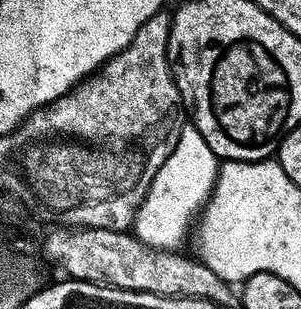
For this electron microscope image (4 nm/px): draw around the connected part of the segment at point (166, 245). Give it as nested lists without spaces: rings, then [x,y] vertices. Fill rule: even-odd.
[[[193,126],[183,127],[175,152],[168,158],[168,162],[162,164],[160,174],[156,174],[156,182],[152,182],[150,192],[142,203],[141,210],[138,211],[138,218],[132,225],[138,239],[147,248],[181,249],[178,247],[185,242],[189,232],[191,235],[196,217],[210,203],[210,198],[214,195],[219,167],[218,156],[212,154],[200,130],[196,130]],[[190,223],[192,223],[191,228]]]

